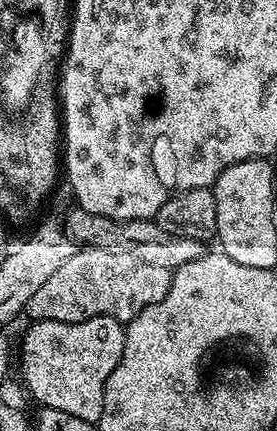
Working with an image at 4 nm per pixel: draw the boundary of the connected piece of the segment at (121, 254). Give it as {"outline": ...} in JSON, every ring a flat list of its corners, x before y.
{"outline":[[90,248,74,251,71,258,67,258,67,262,63,262,63,266,59,266,59,270,55,270,55,274,51,274,51,278,47,278,47,282,43,282,43,286,39,286,39,290,35,290,35,295,31,298,27,309,27,316,30,321,50,320,51,322,63,322,70,324,71,322,83,322,90,320,96,316,110,316,122,322,128,322,136,318,141,311,147,306,151,306,155,302,163,302,163,298,167,298,167,290,171,290,171,282,173,281,173,272,163,266,155,266,155,262,147,262,143,258,139,258,129,250,114,250,112,248]]}

